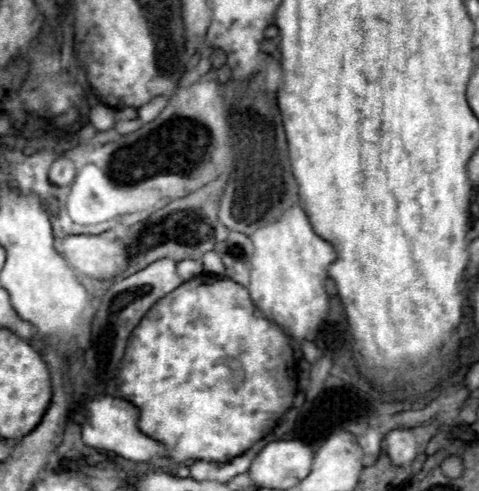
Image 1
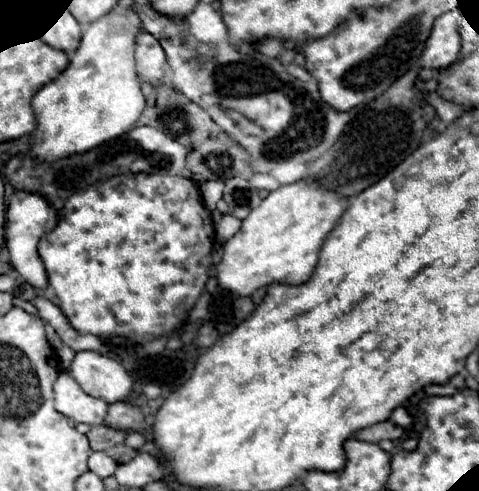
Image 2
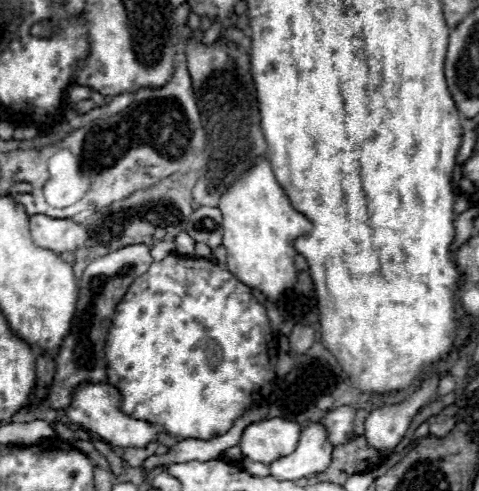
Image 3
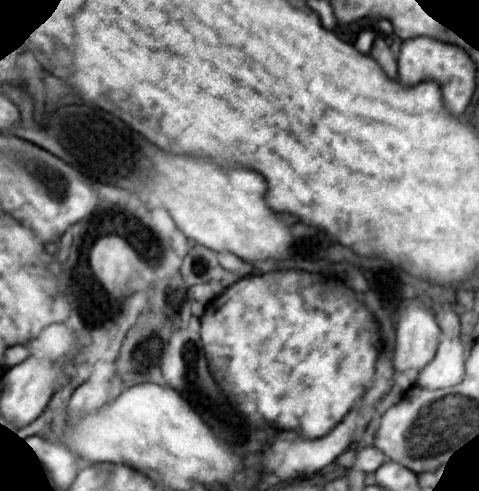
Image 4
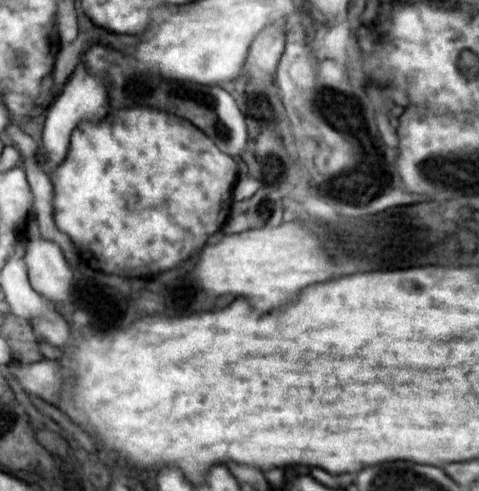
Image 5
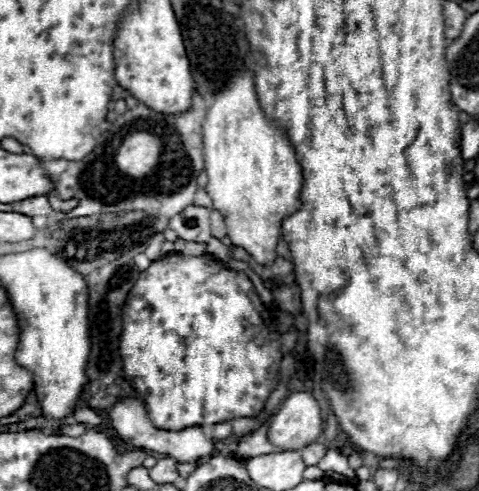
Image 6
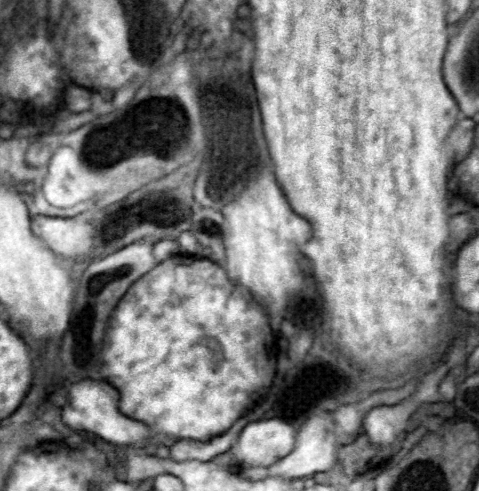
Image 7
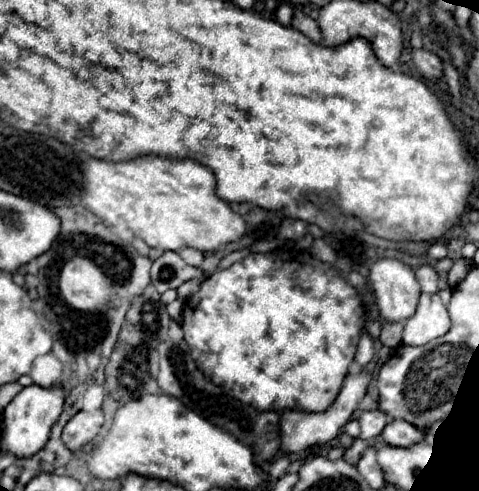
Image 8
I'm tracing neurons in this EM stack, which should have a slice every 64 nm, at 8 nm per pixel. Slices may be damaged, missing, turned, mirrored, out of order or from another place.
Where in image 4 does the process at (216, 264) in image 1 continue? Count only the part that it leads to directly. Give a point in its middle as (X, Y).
(204, 292)

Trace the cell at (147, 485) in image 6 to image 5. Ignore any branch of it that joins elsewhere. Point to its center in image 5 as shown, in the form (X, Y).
(19, 103)

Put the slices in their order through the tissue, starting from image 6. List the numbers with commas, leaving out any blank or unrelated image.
6, 8, 4, 2, 5, 3, 7, 1

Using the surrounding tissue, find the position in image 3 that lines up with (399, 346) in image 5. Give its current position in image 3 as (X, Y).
(331, 81)

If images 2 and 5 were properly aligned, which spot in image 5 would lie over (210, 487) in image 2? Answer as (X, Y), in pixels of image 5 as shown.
(79, 429)

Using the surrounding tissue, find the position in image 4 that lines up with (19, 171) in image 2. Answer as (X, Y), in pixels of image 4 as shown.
(242, 482)

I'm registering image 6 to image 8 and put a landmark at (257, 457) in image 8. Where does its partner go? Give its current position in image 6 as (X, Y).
(77, 391)

